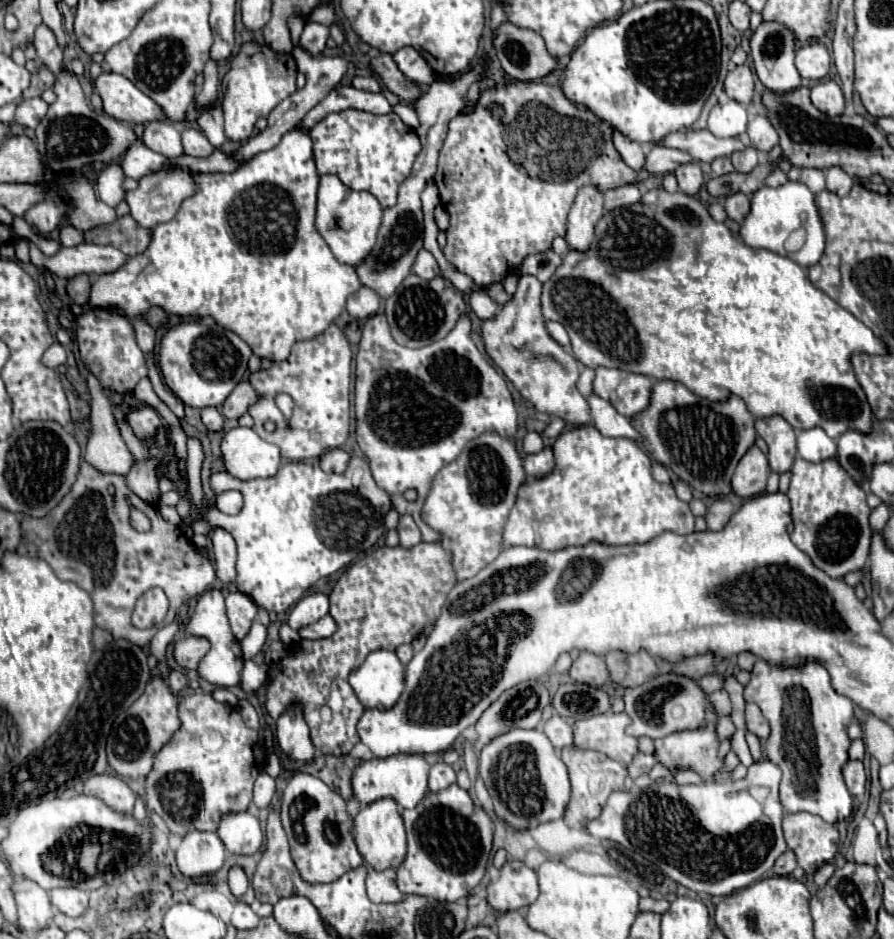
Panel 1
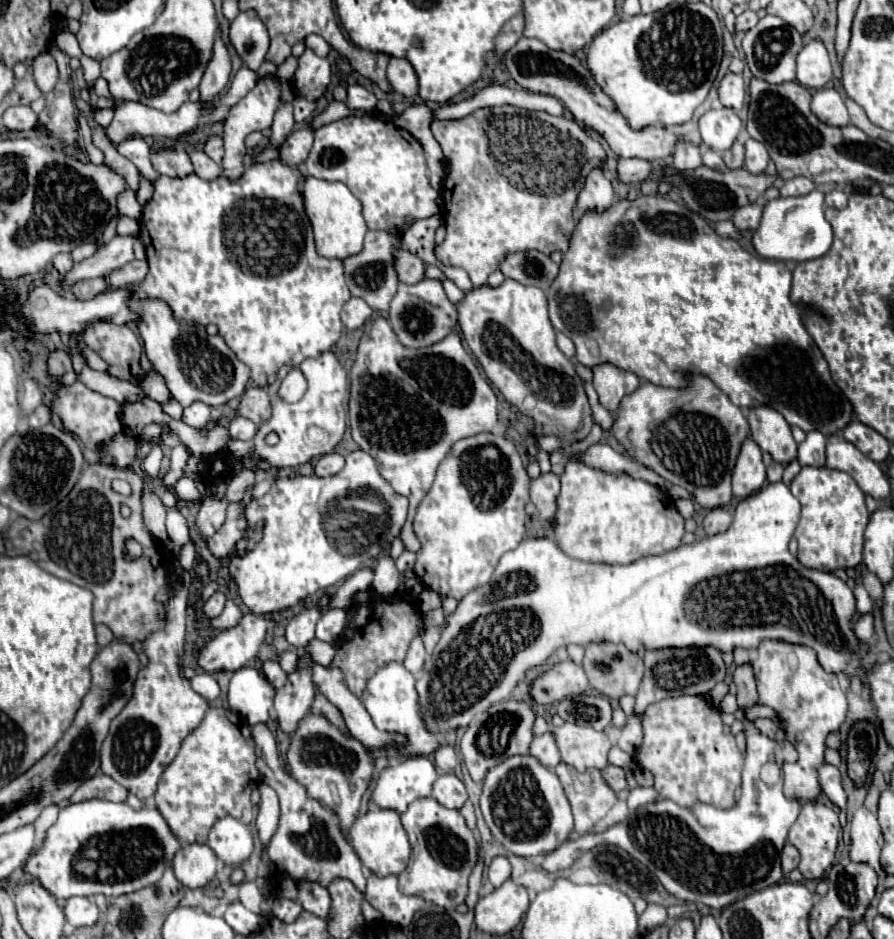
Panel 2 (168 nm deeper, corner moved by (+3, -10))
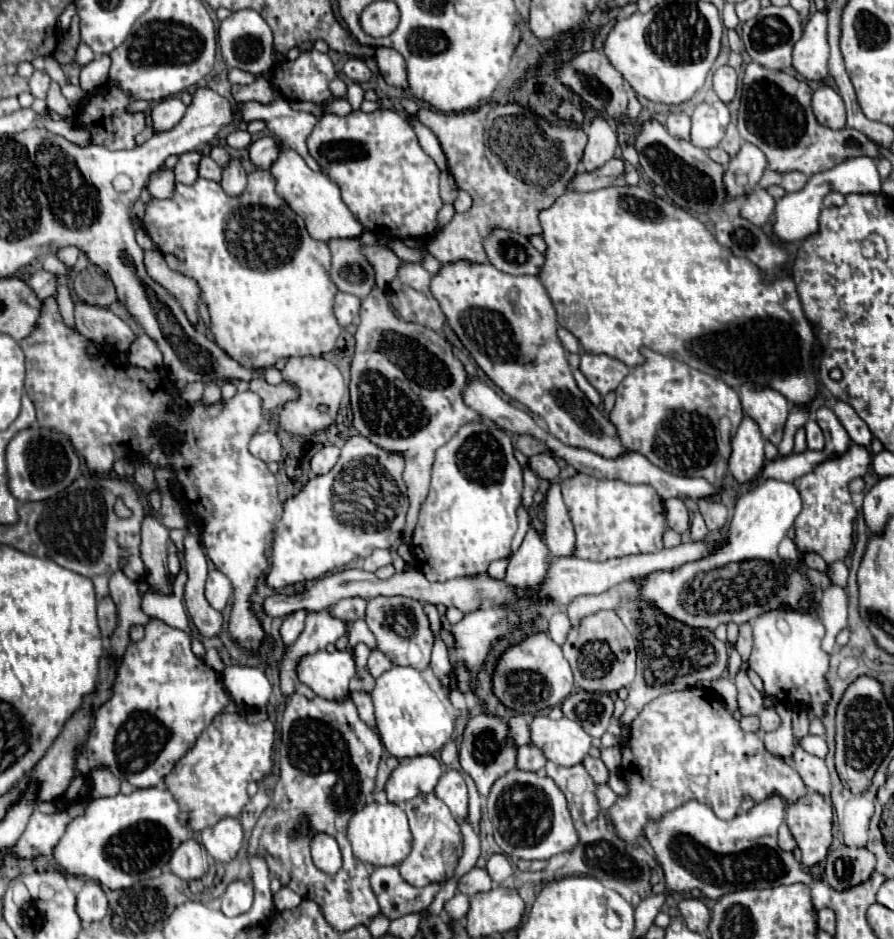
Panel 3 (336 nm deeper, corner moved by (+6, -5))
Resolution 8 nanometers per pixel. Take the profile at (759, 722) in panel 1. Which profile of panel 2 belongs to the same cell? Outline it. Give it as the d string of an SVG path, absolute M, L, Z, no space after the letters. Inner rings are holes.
M754 719L752 723L754 723L756 729L758 729L762 735L766 735L766 737L774 737L774 733L778 731L778 727L776 727L776 723L774 723L772 719Z

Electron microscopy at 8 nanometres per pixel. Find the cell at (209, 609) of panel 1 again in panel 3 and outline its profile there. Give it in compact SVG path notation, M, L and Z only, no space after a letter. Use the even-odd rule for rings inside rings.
M211 568L209 576L207 576L207 584L205 584L205 596L207 596L209 604L215 610L223 610L227 606L231 594L233 594L233 586L231 586L229 578L223 576L219 570Z

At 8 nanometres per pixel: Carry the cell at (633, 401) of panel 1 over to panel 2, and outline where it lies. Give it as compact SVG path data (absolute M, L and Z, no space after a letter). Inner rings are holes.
M596 365L592 373L594 373L592 385L600 397L600 403L610 413L618 409L622 397L634 393L640 387L640 379L634 373L616 369L614 365Z

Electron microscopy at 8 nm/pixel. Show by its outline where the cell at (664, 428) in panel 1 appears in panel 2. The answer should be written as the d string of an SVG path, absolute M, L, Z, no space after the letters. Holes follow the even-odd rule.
M690 377L690 379L696 381L688 389L668 389L652 383L642 383L640 389L632 393L632 397L624 397L620 409L614 413L616 421L612 433L618 439L618 443L624 445L624 449L634 461L656 471L670 483L684 487L698 505L706 509L726 507L732 499L732 487L730 487L732 469L736 465L742 441L750 431L748 421L744 413L728 399L728 395L722 393L708 377Z

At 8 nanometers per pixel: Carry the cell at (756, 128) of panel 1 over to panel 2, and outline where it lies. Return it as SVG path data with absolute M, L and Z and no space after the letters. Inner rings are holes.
M750 137L746 141L746 163L744 163L744 167L750 173L764 173L768 161L770 161L770 155L768 155L766 147L760 141Z

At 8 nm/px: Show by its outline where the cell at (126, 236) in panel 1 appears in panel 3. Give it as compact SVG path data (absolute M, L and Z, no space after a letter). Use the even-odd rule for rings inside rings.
M65 246L65 248L59 248L55 254L57 254L57 258L59 258L67 268L71 268L71 266L75 264L77 256L79 256L79 250L73 248L73 246Z

